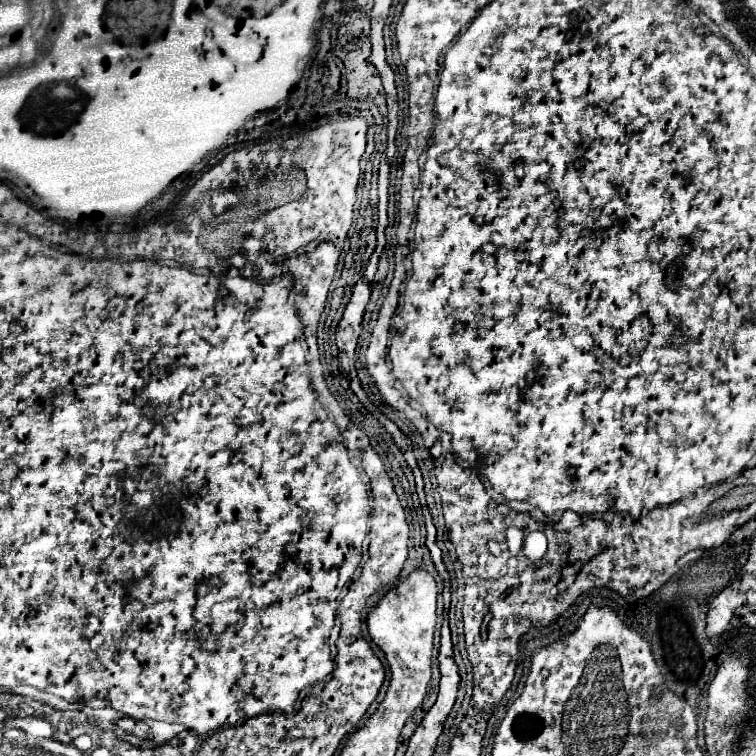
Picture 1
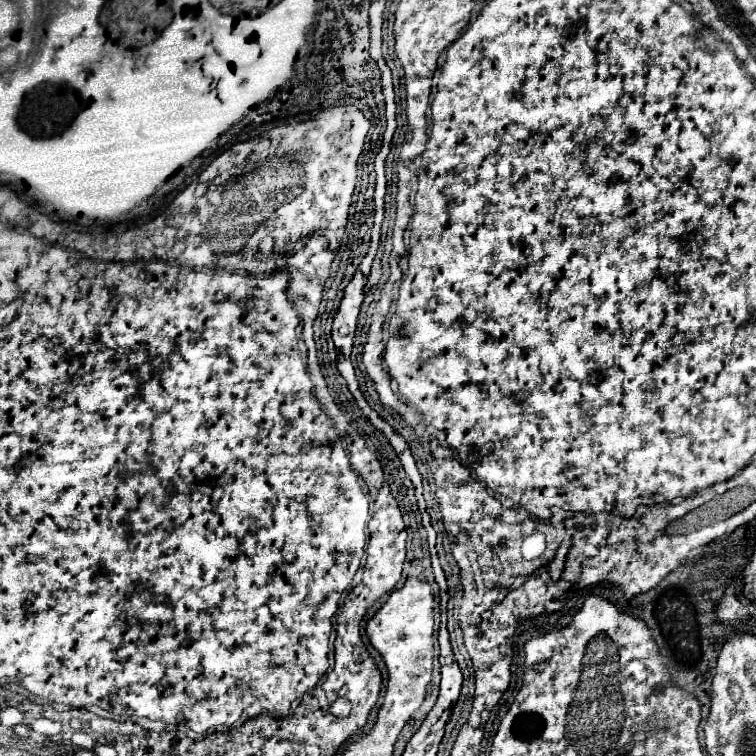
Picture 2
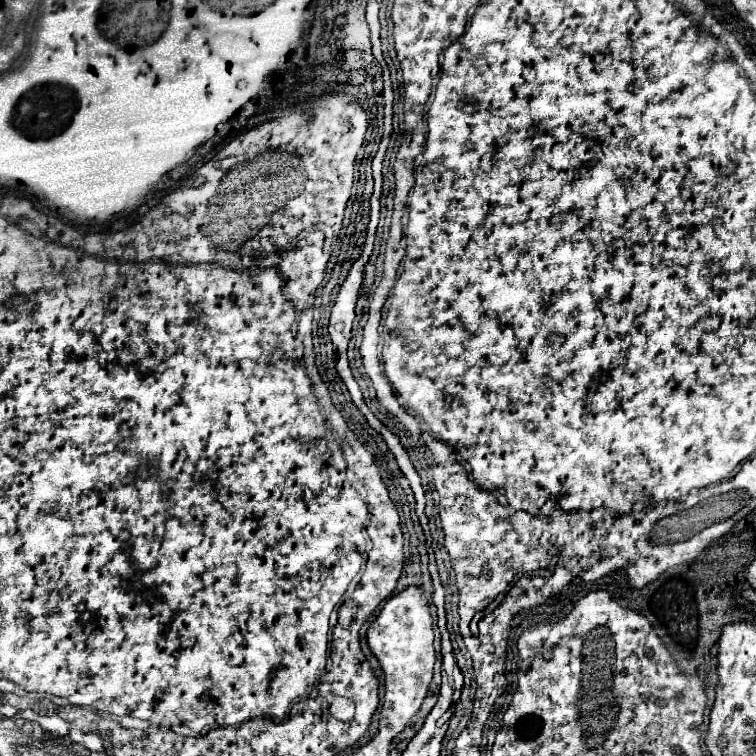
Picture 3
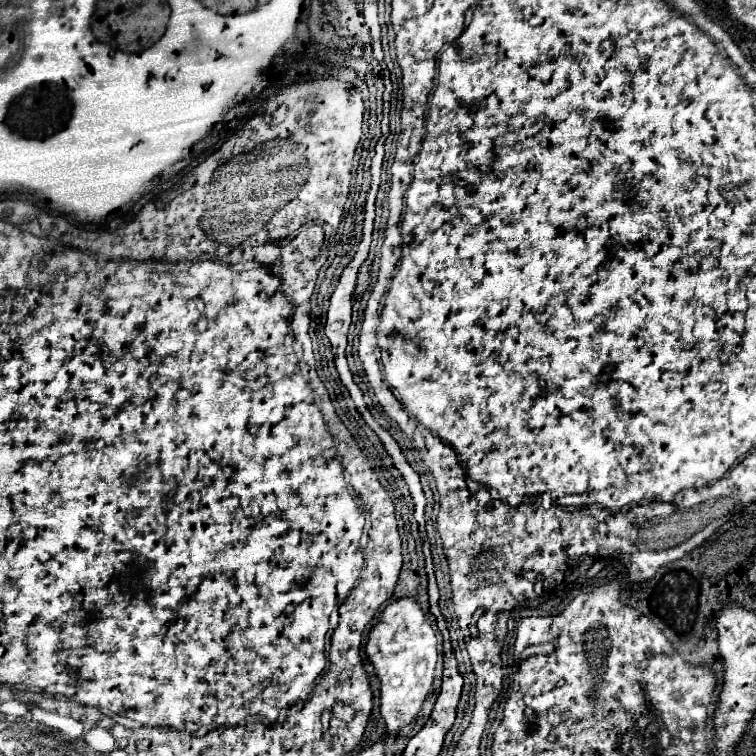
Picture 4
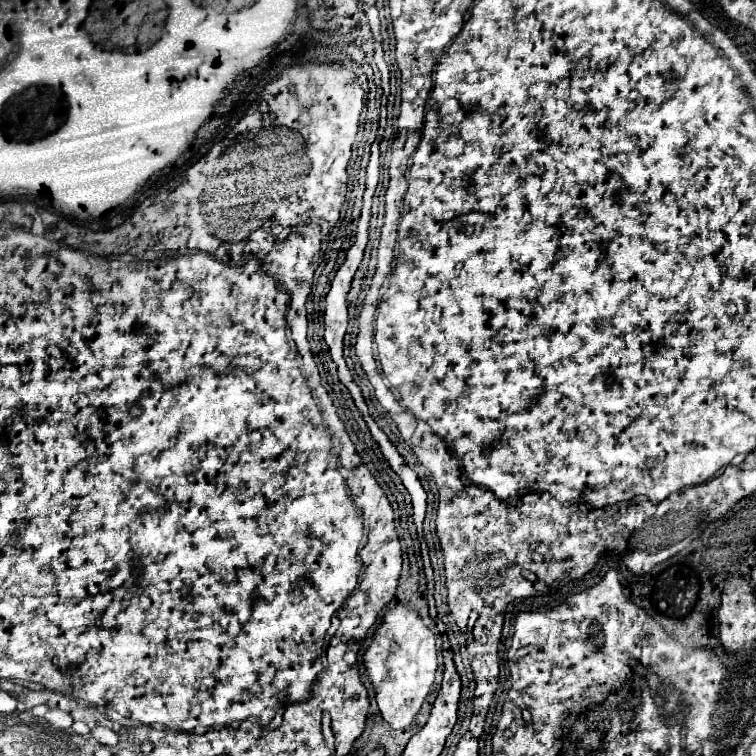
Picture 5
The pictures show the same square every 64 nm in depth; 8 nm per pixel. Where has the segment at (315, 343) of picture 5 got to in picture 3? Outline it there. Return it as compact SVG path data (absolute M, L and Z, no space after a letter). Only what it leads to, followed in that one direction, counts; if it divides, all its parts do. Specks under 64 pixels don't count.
M366 232L366 244L364 244L364 252L362 256L354 262L354 266L348 272L346 282L342 284L336 304L332 308L332 316L330 316L330 338L332 344L338 352L340 358L346 358L346 350L348 350L348 342L350 342L350 332L352 332L352 322L354 322L354 308L358 302L358 290L360 284L364 280L364 266L368 264L368 258L372 256L372 248L374 248L374 240L376 234L374 232Z

